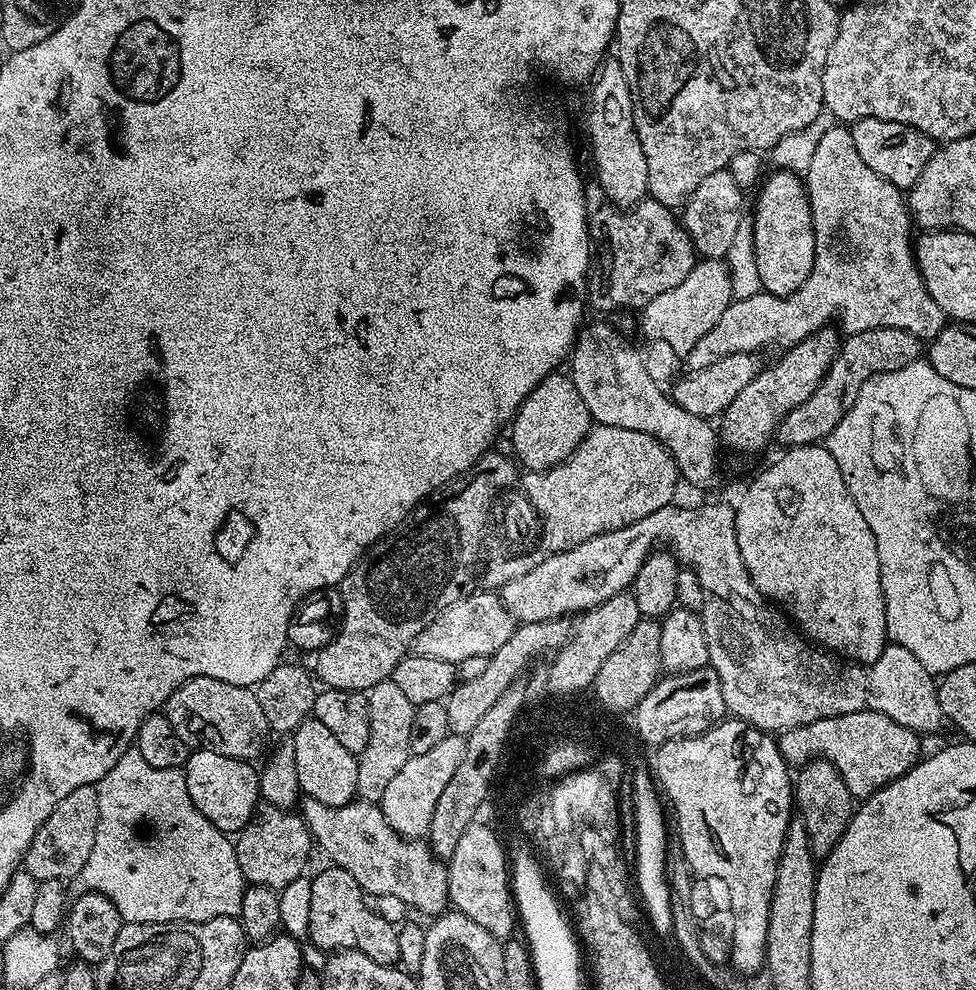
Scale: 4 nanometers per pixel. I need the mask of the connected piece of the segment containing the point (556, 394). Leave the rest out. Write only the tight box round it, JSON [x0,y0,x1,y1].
[510,370,594,472]

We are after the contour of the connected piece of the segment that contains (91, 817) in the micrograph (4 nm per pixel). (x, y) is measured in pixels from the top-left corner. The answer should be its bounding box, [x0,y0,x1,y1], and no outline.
[22,784,98,882]

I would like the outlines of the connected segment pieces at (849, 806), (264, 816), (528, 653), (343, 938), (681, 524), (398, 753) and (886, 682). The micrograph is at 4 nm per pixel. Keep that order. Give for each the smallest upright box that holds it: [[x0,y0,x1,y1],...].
[[794,760,854,858],[235,803,314,890],[446,619,574,737],[308,866,399,965],[652,504,752,582],[356,678,416,802],[868,645,945,734]]

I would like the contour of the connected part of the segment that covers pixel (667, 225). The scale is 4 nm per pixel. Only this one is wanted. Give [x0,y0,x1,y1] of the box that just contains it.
[591,198,698,310]

